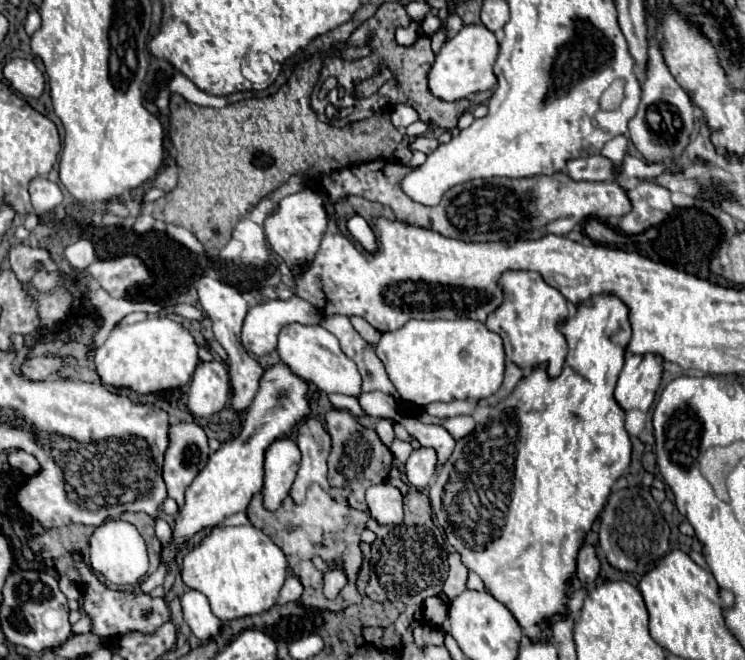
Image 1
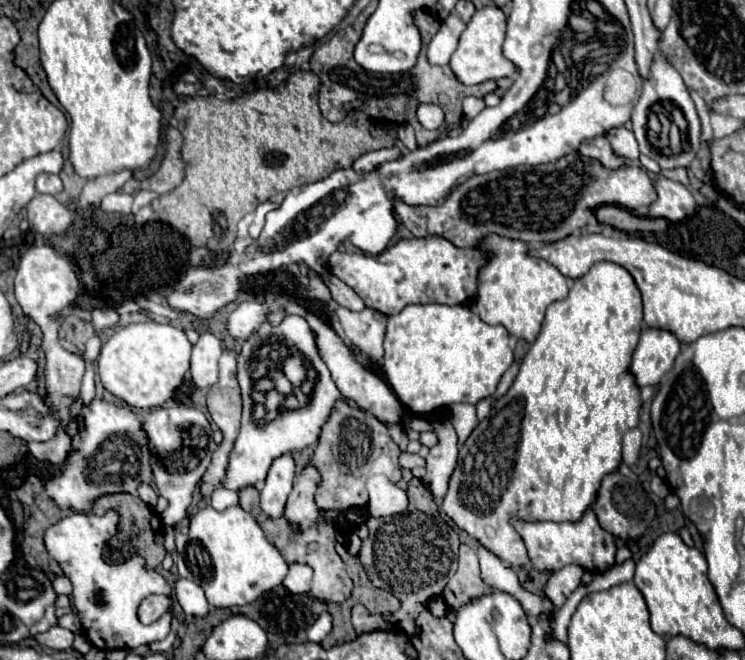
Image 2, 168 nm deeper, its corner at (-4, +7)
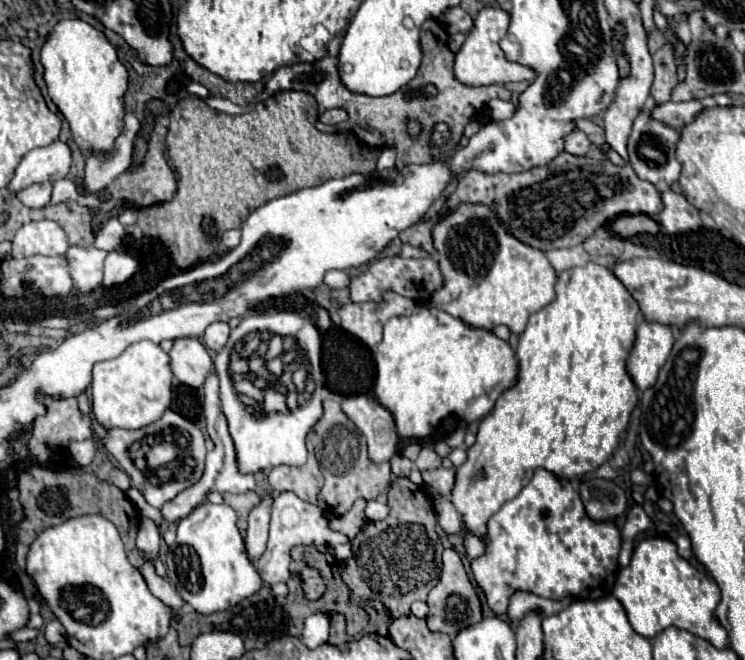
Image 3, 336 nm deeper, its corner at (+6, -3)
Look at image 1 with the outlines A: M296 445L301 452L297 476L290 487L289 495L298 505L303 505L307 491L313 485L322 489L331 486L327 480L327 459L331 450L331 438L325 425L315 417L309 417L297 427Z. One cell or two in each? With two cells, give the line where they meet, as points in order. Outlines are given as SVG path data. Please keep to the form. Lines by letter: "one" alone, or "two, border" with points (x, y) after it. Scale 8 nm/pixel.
A: one

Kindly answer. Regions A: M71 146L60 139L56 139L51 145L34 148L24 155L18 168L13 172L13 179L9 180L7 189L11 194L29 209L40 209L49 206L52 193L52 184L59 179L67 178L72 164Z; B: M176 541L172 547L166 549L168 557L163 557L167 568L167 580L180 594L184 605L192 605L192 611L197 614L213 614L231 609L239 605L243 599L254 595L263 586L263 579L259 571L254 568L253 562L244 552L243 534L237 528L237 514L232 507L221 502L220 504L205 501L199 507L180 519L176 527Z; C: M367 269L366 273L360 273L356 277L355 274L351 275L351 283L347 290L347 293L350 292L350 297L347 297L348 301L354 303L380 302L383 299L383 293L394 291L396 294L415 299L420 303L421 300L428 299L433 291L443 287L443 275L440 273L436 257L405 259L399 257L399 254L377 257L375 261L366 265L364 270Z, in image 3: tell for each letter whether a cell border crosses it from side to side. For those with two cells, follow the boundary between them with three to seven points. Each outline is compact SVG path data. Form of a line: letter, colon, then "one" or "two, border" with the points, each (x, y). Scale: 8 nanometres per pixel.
A: two, border (51, 184), (48, 181), (33, 183), (20, 189), (15, 194)
B: one
C: one

